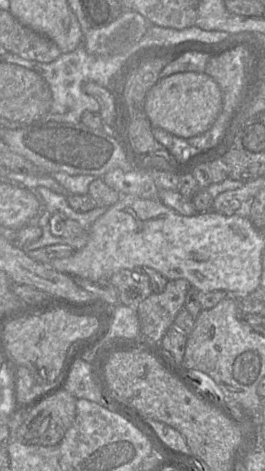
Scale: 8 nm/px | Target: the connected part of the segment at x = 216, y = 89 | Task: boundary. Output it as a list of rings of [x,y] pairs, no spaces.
[[[183,72],[160,79],[146,94],[144,110],[152,128],[161,128],[180,138],[188,139],[211,128],[223,106],[222,92],[216,81],[206,73]]]

